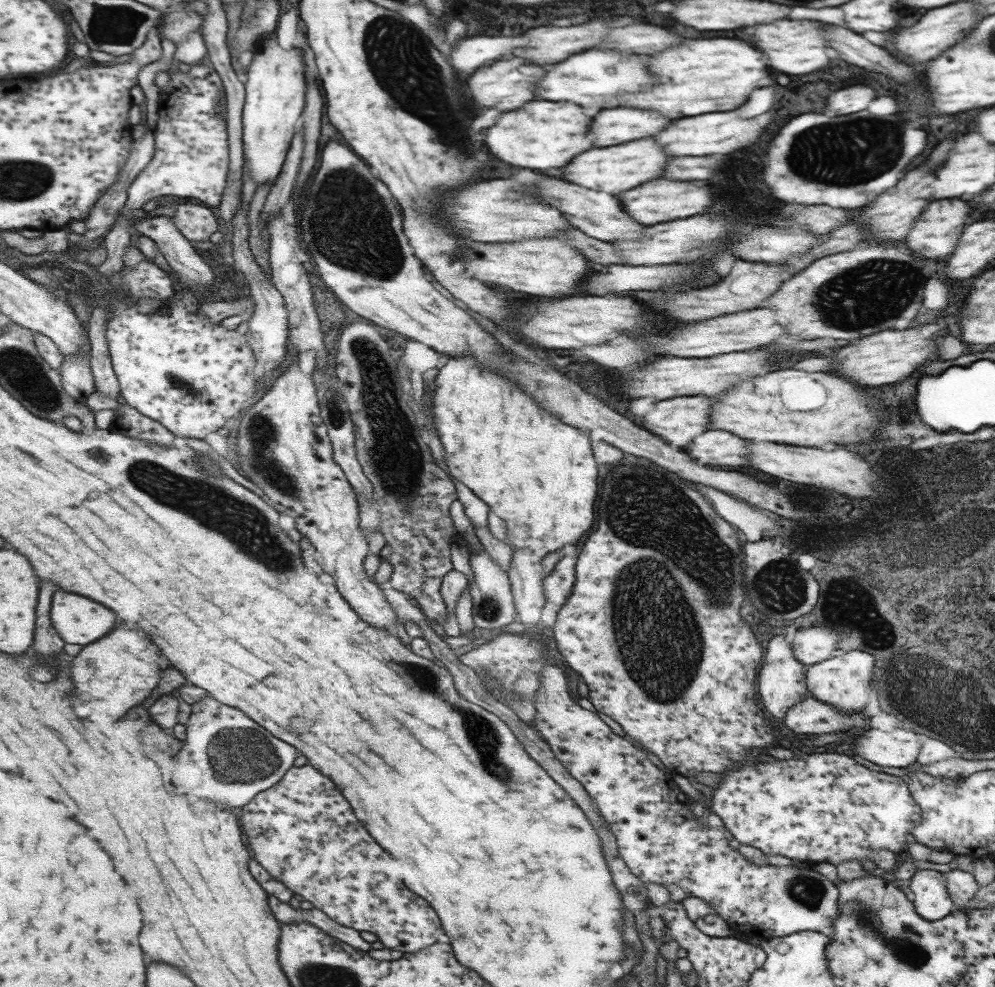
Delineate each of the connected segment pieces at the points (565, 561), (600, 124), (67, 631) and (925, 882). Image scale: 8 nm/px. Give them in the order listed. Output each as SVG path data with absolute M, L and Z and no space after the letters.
M564 556L556 563L554 569L544 577L544 594L547 602L560 607L572 594L575 583L576 558Z
M612 108L606 112L598 112L594 116L594 146L602 148L606 144L622 144L628 140L638 140L656 134L670 120L634 108Z
M60 590L54 596L52 620L66 642L82 646L108 636L118 624L114 610L66 590Z
M932 869L916 871L910 879L910 890L914 892L917 912L926 920L940 920L956 909L946 876L942 872Z

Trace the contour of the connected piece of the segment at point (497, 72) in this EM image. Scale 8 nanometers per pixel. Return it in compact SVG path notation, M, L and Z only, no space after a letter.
M512 58L506 62L500 60L492 66L476 69L470 78L466 78L466 84L470 84L470 96L474 96L474 104L496 108L496 110L514 110L534 98L534 84L544 76L548 68L552 68L552 64L546 64L546 66L524 64L524 60L518 60L518 58Z

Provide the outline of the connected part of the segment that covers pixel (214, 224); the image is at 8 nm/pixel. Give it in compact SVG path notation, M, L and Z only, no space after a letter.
M175 204L174 222L191 241L205 242L220 230L220 222L213 208L205 204Z

